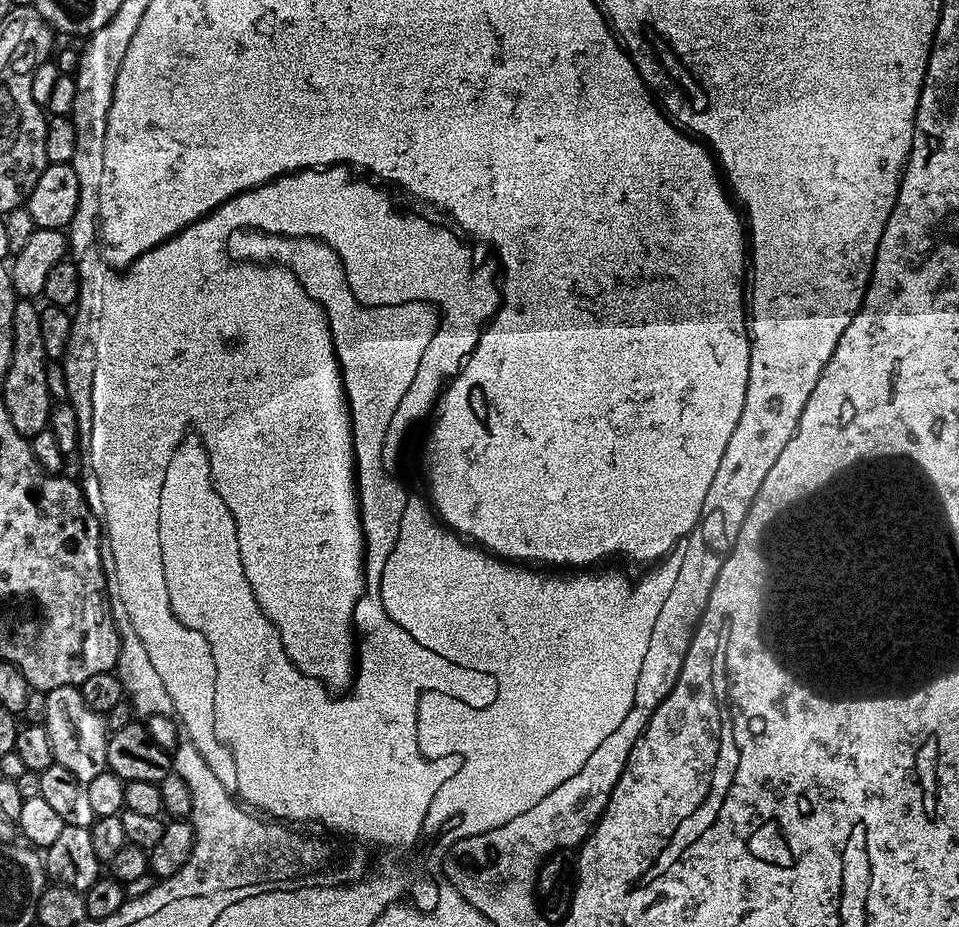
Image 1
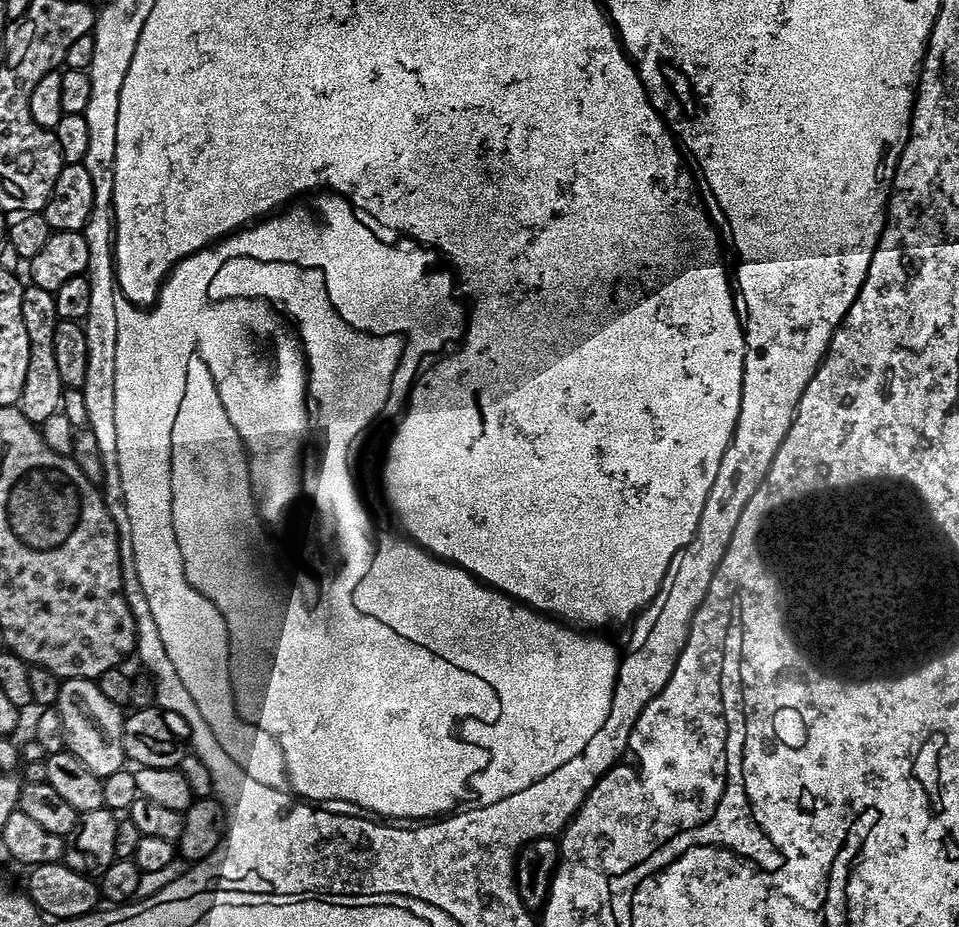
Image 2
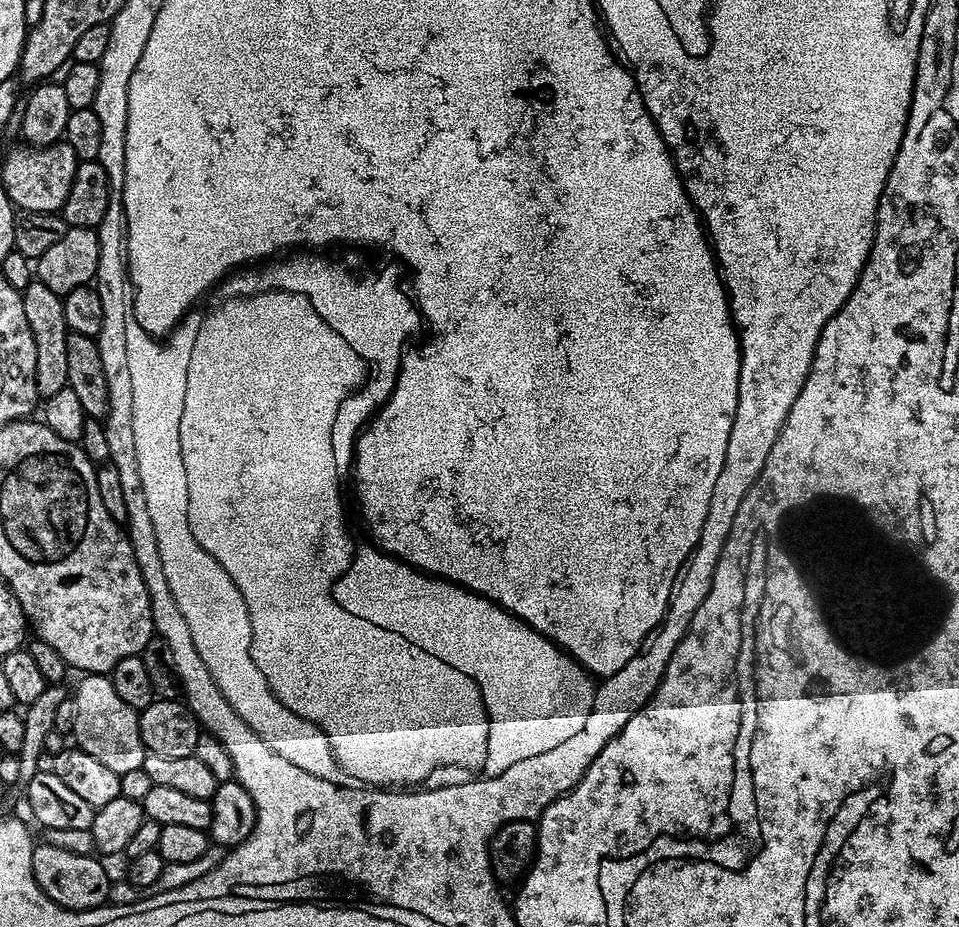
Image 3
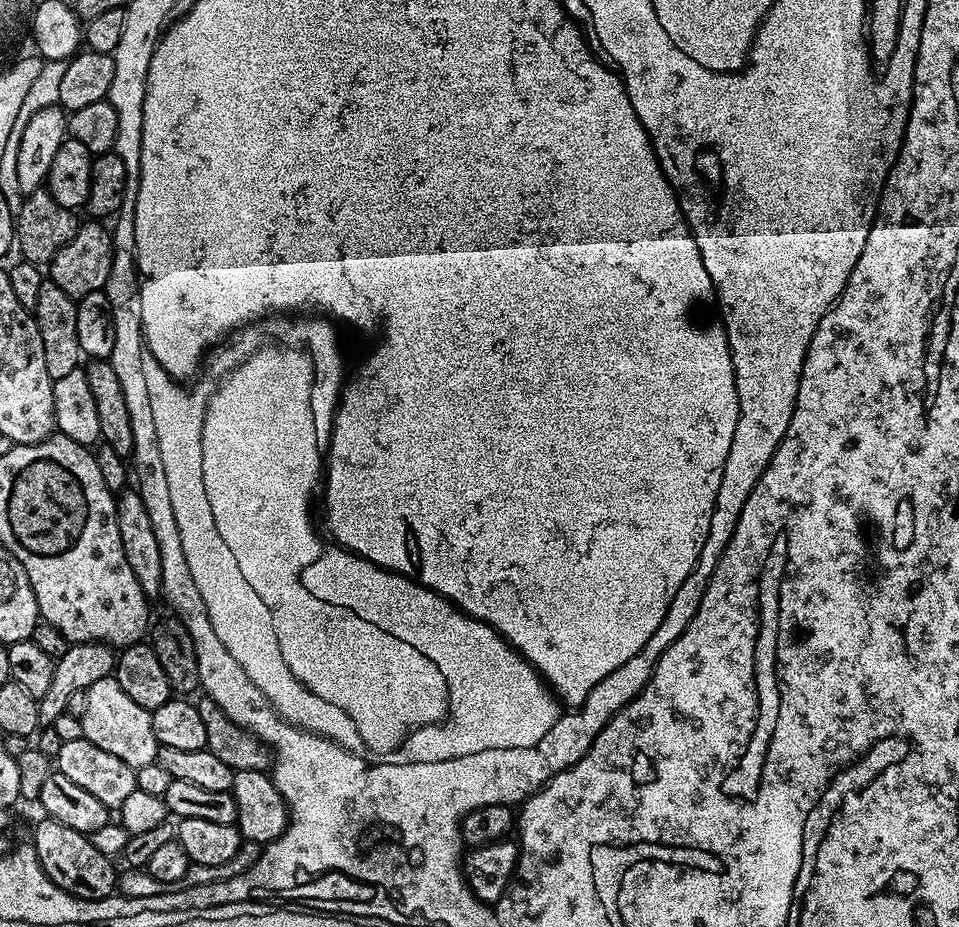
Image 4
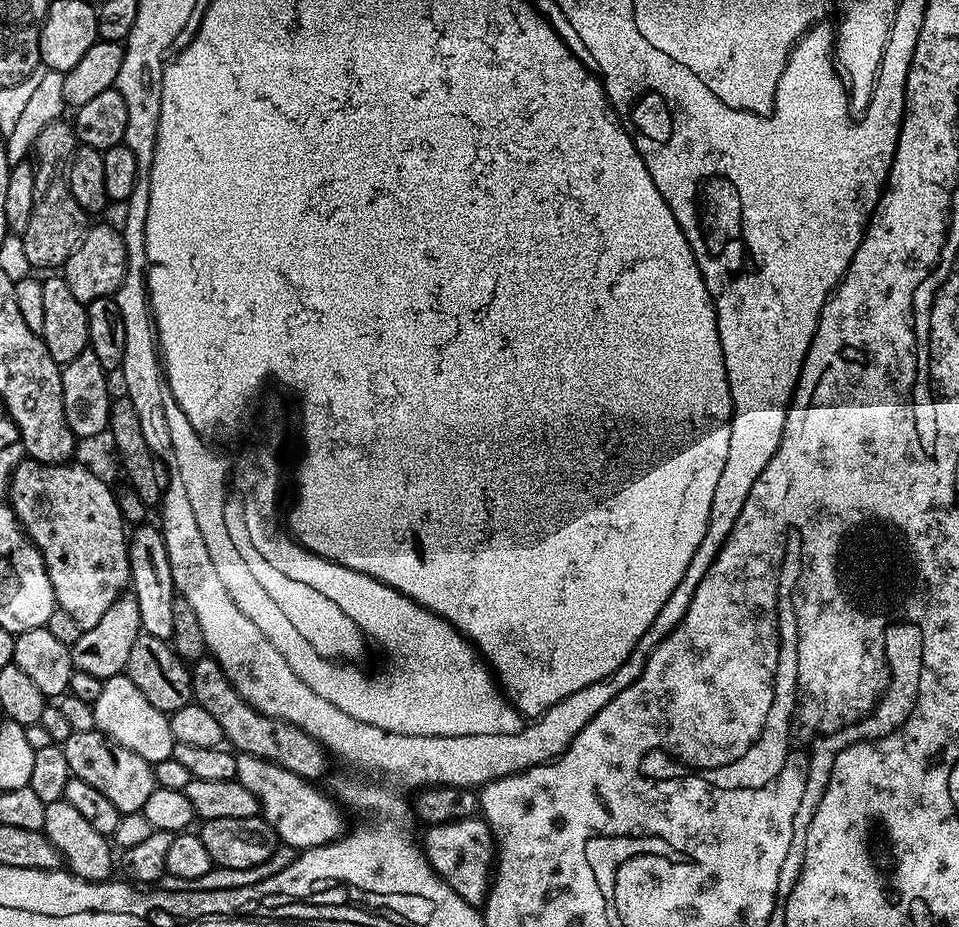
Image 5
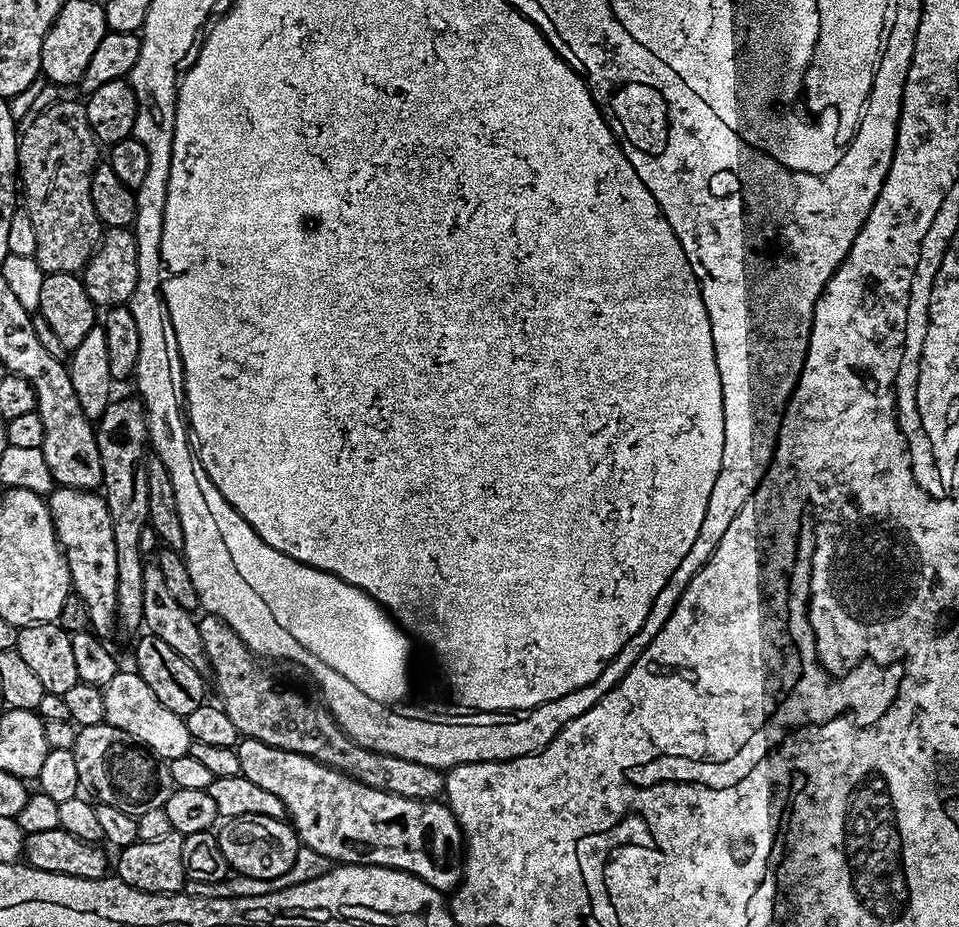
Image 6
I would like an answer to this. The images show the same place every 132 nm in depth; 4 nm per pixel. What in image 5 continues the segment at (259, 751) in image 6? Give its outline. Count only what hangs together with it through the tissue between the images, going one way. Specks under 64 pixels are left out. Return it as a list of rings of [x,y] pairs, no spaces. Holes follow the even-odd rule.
[[[245,752],[237,755],[235,780],[258,798],[260,815],[276,831],[276,839],[283,847],[303,850],[329,844],[345,835],[345,809],[323,796],[313,781],[298,778],[298,774],[290,774],[290,770],[282,770],[282,766],[266,762],[266,758],[254,758]],[[483,818],[433,824],[422,836],[424,857],[441,878],[470,906],[483,909],[488,900],[490,877],[494,872],[497,842]]]

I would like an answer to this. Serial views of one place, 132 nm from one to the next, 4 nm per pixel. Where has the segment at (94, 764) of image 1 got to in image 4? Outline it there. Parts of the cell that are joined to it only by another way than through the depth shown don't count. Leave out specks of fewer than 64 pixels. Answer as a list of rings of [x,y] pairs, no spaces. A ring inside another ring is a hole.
[[[115,675],[102,678],[102,682],[94,682],[86,692],[86,714],[80,717],[83,739],[94,742],[109,754],[122,758],[131,768],[137,769],[147,764],[156,763],[156,749],[154,738],[152,713],[147,708],[138,706],[122,686],[118,686]]]

